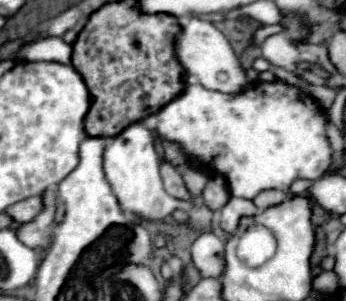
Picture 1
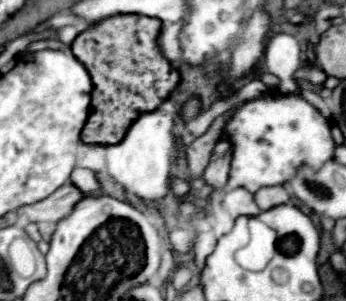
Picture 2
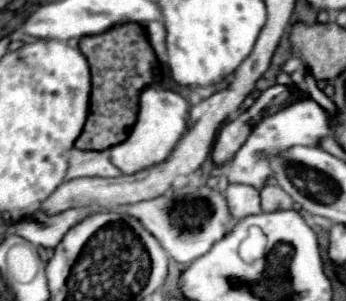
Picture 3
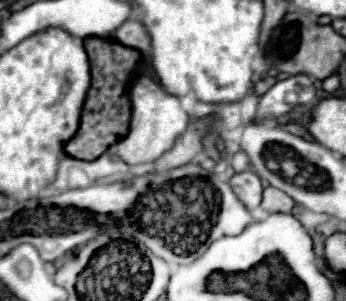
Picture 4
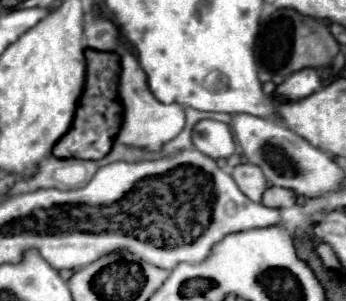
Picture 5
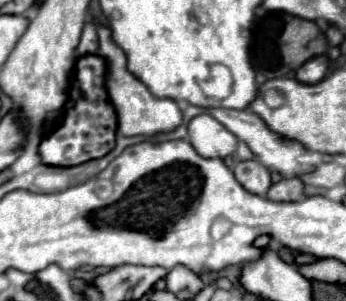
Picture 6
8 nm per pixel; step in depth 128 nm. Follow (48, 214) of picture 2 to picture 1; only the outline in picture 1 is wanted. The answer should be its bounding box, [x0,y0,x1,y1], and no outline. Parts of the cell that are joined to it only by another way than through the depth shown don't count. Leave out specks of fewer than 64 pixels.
[4,196,42,224]

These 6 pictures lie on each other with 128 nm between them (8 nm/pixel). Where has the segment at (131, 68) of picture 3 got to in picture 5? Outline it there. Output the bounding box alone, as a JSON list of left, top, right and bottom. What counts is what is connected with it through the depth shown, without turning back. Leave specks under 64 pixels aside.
[52,50,122,160]

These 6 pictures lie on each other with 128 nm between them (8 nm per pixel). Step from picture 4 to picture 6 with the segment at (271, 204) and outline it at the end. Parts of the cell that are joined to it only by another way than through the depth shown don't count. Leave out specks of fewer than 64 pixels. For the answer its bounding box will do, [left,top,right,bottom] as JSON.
[266,178,304,202]

